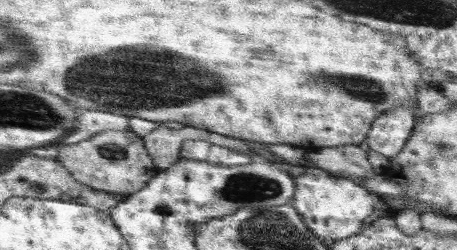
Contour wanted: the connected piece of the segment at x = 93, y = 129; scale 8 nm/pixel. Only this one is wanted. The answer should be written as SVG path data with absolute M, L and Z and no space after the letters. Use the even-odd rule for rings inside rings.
M84 110L78 117L79 129L63 138L58 145L71 145L87 141L89 137L97 136L103 131L129 130L129 118L124 115L109 113L109 111Z

